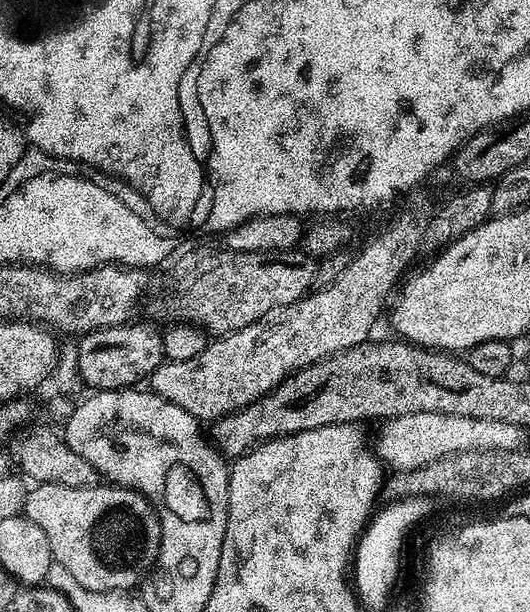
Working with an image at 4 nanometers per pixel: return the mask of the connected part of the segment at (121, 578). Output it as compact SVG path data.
M100 482L90 488L35 484L27 493L22 515L29 522L37 522L37 526L41 526L45 538L49 538L52 561L65 566L65 570L69 570L69 574L73 574L73 578L77 578L85 590L131 592L138 589L159 558L159 512L156 505L133 488L120 488L107 482Z

